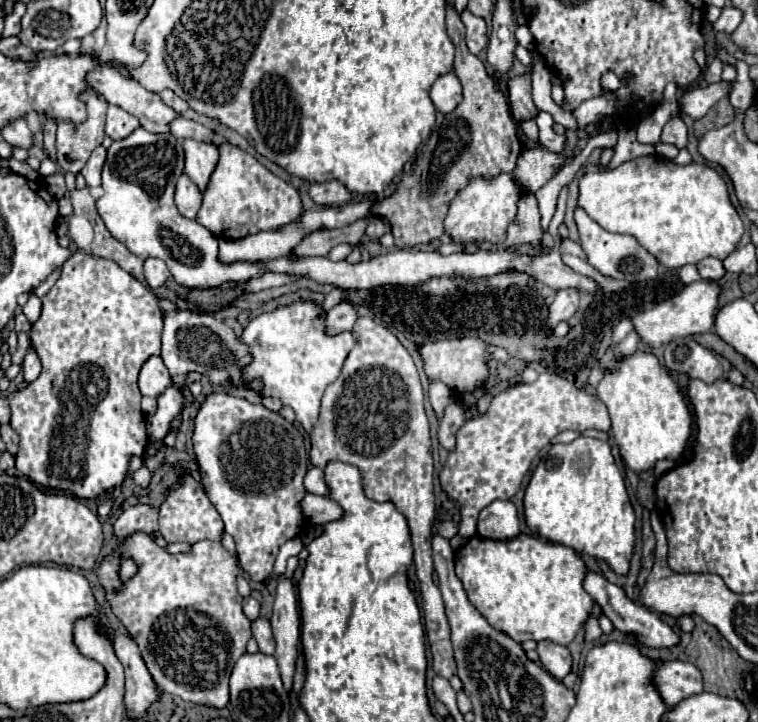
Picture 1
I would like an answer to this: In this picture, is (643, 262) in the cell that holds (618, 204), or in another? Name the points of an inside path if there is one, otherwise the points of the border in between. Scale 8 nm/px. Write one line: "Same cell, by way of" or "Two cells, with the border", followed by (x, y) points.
Two cells, with the border (577, 208), (584, 209), (606, 231), (635, 237), (648, 253), (656, 257), (661, 266)

